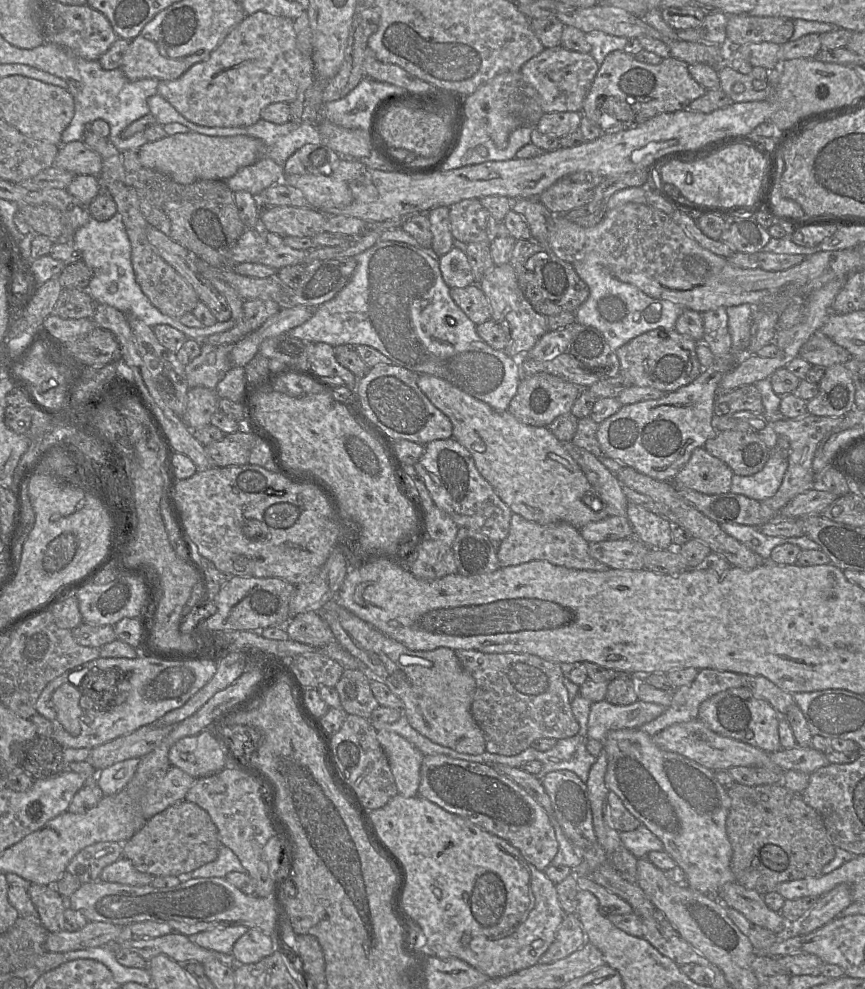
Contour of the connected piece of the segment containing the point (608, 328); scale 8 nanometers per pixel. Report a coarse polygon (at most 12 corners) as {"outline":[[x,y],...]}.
{"outline":[[595,262],[572,265],[588,285],[576,322],[614,352],[674,329],[681,305],[652,298]]}

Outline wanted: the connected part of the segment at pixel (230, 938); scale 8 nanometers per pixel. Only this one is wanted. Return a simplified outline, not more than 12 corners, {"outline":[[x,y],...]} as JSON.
{"outline":[[213,927],[189,936],[197,946],[232,955],[249,928]]}

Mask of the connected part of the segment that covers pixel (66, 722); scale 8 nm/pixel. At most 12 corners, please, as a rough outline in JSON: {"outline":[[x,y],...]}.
{"outline":[[64,683],[51,697],[56,719],[72,736],[81,732],[81,691]]}

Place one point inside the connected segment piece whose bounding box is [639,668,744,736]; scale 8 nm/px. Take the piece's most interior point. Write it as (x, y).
(686, 700)

